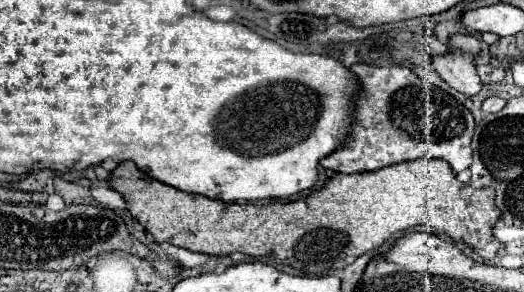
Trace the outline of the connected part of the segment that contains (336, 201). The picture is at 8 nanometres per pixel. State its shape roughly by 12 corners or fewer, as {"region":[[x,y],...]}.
{"region":[[438,158],[226,204],[122,162],[156,242],[278,256],[308,276],[430,226],[484,260],[496,190]]}

